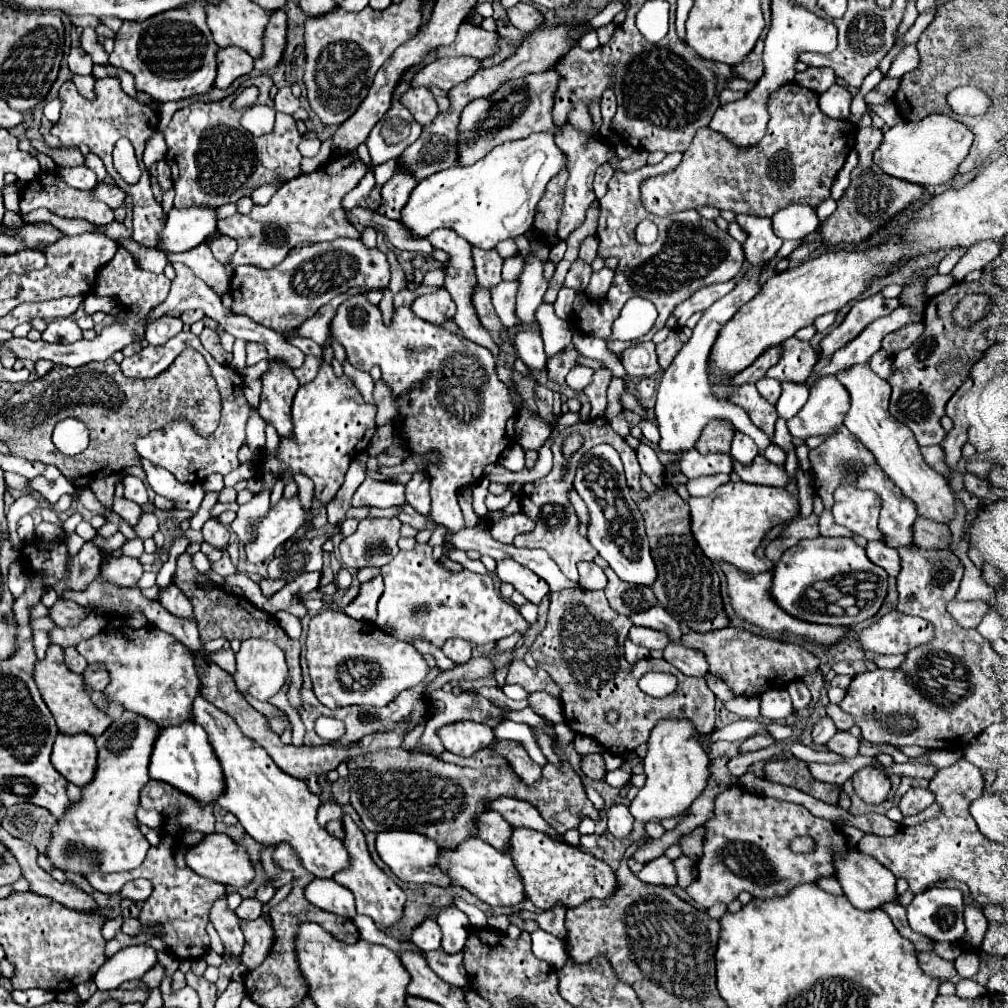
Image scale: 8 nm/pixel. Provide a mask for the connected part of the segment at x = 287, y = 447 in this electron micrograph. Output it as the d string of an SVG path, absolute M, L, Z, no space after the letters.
M325 360L319 366L315 380L301 386L293 400L293 438L283 438L277 456L265 454L257 466L257 478L273 488L275 480L291 482L291 472L301 472L315 482L315 498L329 504L343 484L351 460L365 452L375 434L375 406L365 404L353 380L343 374L335 376Z

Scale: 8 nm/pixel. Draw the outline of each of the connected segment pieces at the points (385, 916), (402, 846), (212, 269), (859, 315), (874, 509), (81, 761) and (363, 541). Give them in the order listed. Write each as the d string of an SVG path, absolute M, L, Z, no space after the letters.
M343 816L343 824L345 824L345 840L343 842L351 854L351 868L335 874L335 882L353 892L355 904L357 904L357 914L369 916L369 918L373 918L373 922L383 924L385 928L399 924L403 918L405 892L371 860L371 854L369 854L367 844L365 844L365 836L355 826L355 822L351 822L349 816Z
M381 832L377 834L377 852L381 860L393 870L397 878L403 882L415 884L435 884L435 886L449 886L449 878L439 870L439 848L437 842L417 834L417 832Z
M201 244L199 248L193 248L191 252L167 256L167 260L169 262L183 262L185 266L189 266L215 294L219 294L219 296L227 296L229 294L227 272L225 272L223 264L219 264L211 256L211 250L205 244Z
M875 294L875 296L869 296L865 300L855 302L851 312L845 316L845 320L835 330L831 330L829 336L825 336L821 340L821 354L825 358L833 356L845 344L855 340L863 332L863 328L867 328L867 324L871 324L879 316L891 314L897 306L899 306L899 300L885 298L881 294Z
M839 486L835 490L835 522L859 536L883 540L878 528L880 509L881 498L873 490L859 490L855 486Z
M59 734L53 744L51 762L55 770L61 772L71 784L83 788L95 776L97 766L97 746L95 738L81 734L81 736L67 736Z
M365 518L365 520L361 520L357 532L343 538L343 542L339 546L343 564L353 570L359 570L365 566L377 566L377 568L385 566L399 552L399 546L397 546L399 528L401 528L401 522L397 518Z

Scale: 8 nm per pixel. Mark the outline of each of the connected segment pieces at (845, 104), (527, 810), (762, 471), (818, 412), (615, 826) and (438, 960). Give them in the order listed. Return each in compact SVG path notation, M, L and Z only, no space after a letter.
M833 84L827 92L823 92L819 96L819 108L825 116L829 116L833 120L847 120L851 98L853 96L847 92L847 88Z
M497 798L489 804L491 810L497 810L499 814L503 814L503 818L513 826L513 828L531 828L531 830L539 830L559 842L563 842L563 836L555 832L555 828L551 828L539 814L539 810L535 810L535 806L515 800L515 798Z
M757 456L755 464L751 464L751 468L739 468L739 464L735 464L735 474L743 482L759 484L759 486L783 488L791 482L791 476L785 472L785 468L771 464L765 456Z
M825 376L811 388L809 400L803 406L803 412L795 416L795 420L787 422L791 436L809 438L809 436L827 436L835 432L849 410L849 394L837 378Z
M613 804L611 808L607 808L607 820L609 820L609 832L617 840L625 840L633 832L635 818L631 816L629 808L623 804Z
M441 948L439 950L433 950L433 952L425 952L423 954L427 964L431 966L431 970L443 978L445 982L449 984L455 984L455 986L467 986L467 972L463 968L463 954L447 954L443 952Z

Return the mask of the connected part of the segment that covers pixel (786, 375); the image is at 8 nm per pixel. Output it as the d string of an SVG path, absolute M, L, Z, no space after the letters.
M797 338L783 342L783 348L787 348L787 352L783 352L783 360L779 360L775 368L765 372L765 376L775 378L779 382L805 384L813 366L819 360L819 354L813 350L809 342L803 342Z

